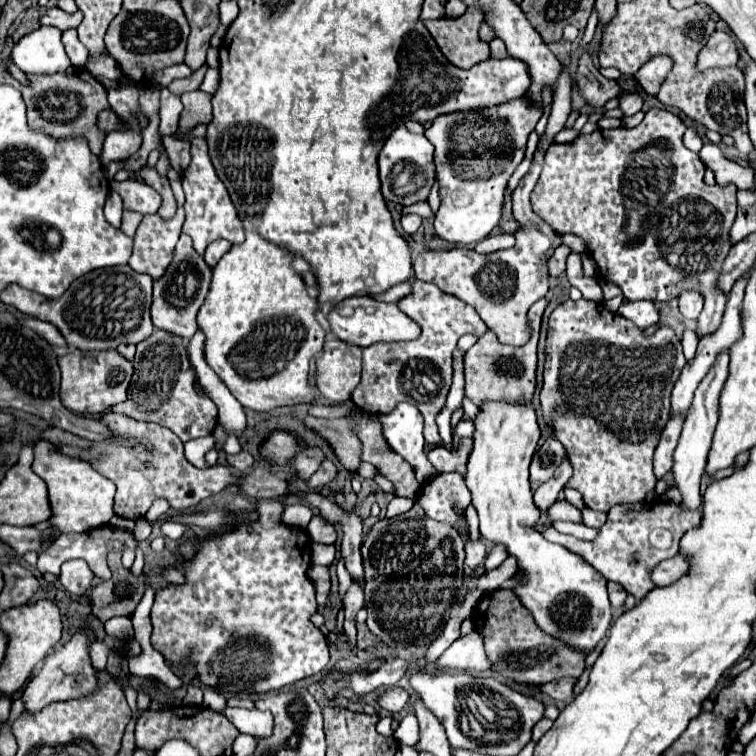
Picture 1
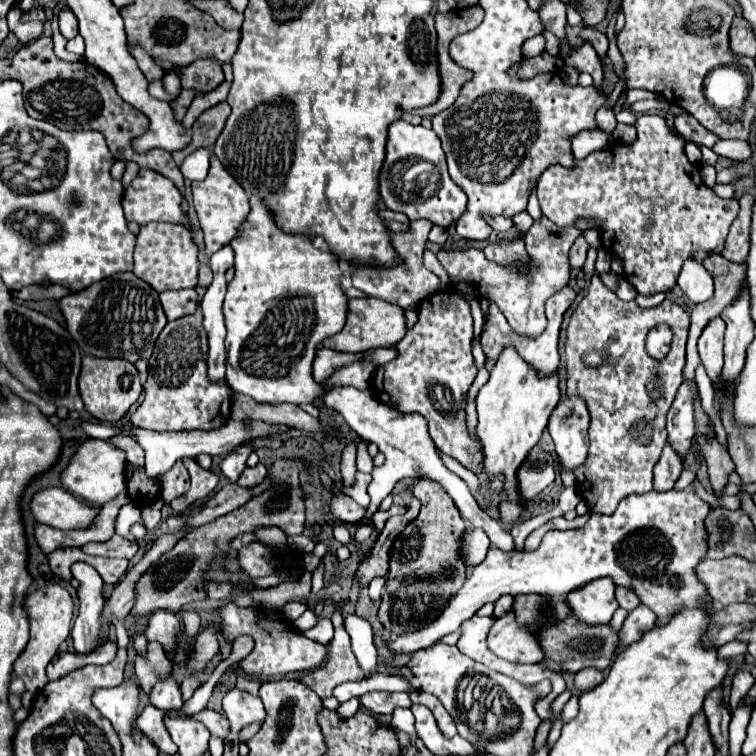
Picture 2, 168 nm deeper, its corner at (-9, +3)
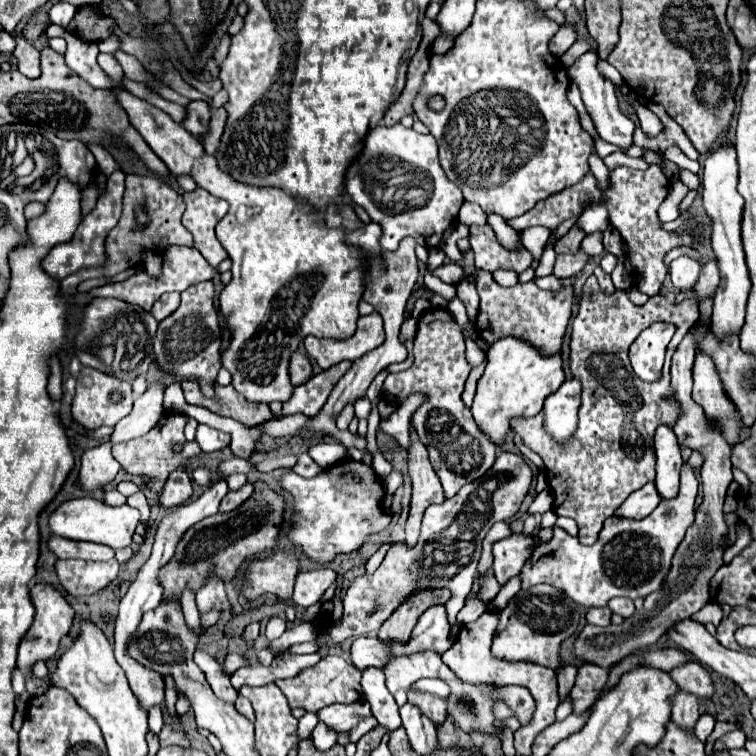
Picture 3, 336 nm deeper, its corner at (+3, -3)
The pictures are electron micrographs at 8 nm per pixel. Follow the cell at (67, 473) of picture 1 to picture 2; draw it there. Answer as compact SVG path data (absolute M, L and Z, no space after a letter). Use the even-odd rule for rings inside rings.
M90 438L78 448L68 468L62 472L62 484L84 502L92 506L104 506L108 500L112 500L118 492L126 488L126 474L124 474L126 464L128 464L126 454L120 448L108 444L106 440Z

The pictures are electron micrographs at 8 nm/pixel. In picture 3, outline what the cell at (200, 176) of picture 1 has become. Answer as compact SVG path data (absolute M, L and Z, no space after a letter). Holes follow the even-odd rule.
M200 186L192 192L184 192L182 196L186 202L182 224L192 232L194 248L198 248L200 254L208 260L208 264L216 268L226 258L226 252L216 240L214 228L226 216L230 204L222 198L212 196Z

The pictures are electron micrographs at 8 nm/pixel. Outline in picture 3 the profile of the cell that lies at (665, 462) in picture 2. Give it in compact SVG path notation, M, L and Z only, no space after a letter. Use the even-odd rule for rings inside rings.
M648 482L640 490L632 492L632 496L628 496L628 500L616 510L616 514L640 520L640 518L648 516L660 504L660 500L662 498L660 498L660 494L656 490L656 484Z

